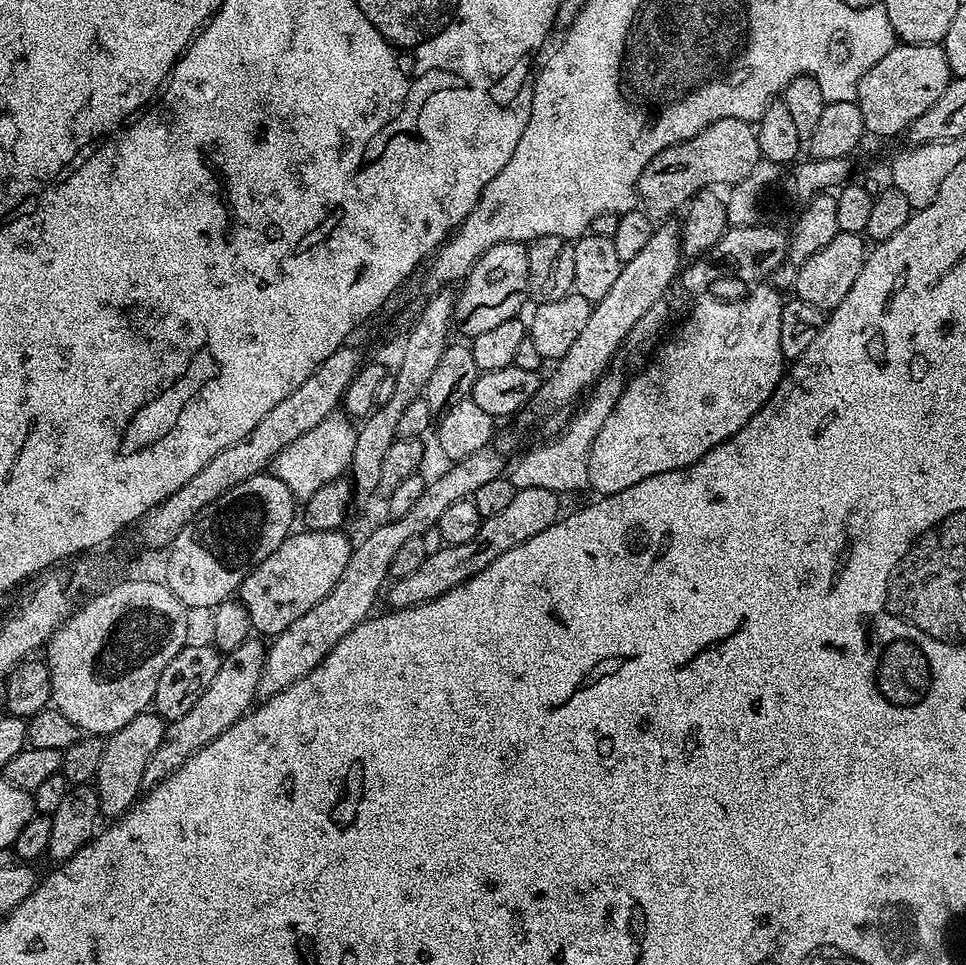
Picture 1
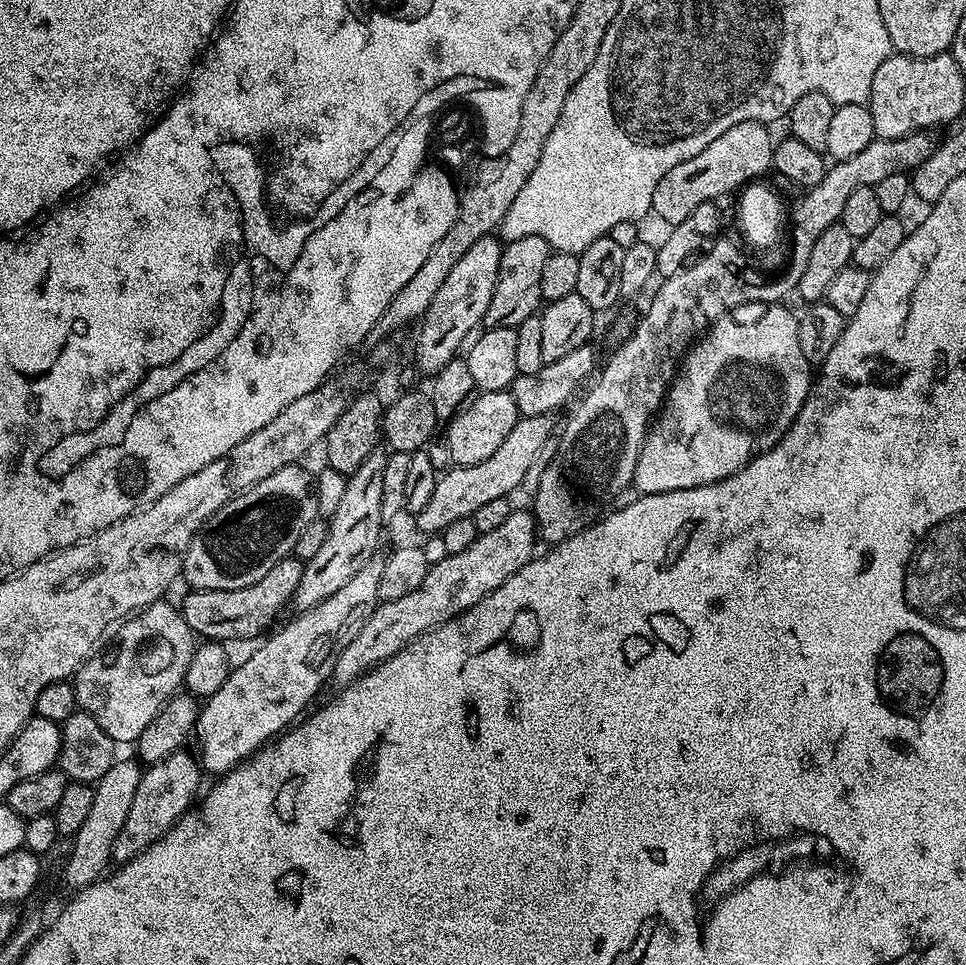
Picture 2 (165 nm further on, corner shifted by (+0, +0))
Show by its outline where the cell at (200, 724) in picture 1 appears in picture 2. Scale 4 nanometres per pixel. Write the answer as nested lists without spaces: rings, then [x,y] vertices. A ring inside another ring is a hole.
[[[188,750],[170,754],[170,758],[149,764],[141,771],[138,790],[134,790],[134,802],[130,802],[130,814],[126,814],[124,828],[118,830],[118,838],[114,838],[112,860],[118,862],[117,865],[127,864],[138,853],[161,840],[179,822],[180,817],[193,807],[201,791],[200,776],[202,777],[200,761],[193,753],[191,756]]]

